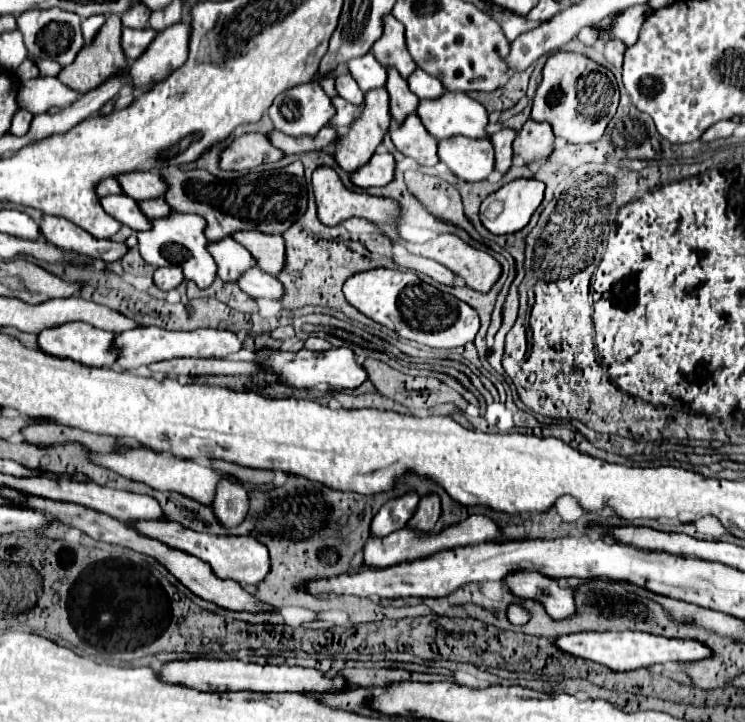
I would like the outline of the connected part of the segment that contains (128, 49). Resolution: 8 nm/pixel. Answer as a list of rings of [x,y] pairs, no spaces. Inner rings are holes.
[[[123,27],[123,37],[121,37],[121,45],[125,51],[127,59],[137,59],[143,55],[143,51],[149,47],[149,43],[155,39],[157,31],[155,29],[129,29]]]

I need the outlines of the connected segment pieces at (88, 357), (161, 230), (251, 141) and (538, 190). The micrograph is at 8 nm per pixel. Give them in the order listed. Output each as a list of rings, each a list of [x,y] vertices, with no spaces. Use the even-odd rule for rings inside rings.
[[[63,323],[59,327],[51,327],[51,329],[41,331],[39,333],[39,347],[41,347],[41,351],[49,351],[49,355],[69,357],[69,359],[83,363],[83,365],[111,367],[119,357],[119,351],[113,347],[113,339],[115,339],[115,333],[97,329],[87,323]]]
[[[173,213],[165,219],[153,219],[153,229],[145,233],[137,233],[139,253],[153,267],[181,267],[185,279],[195,281],[199,289],[207,289],[217,277],[217,265],[213,255],[209,253],[207,237],[205,237],[205,219],[199,215]]]
[[[245,133],[225,151],[221,153],[219,167],[227,171],[243,171],[243,169],[253,169],[263,163],[277,163],[283,159],[283,151],[277,149],[271,139],[263,133]]]
[[[519,177],[515,181],[509,181],[507,185],[503,185],[499,191],[491,193],[483,201],[481,209],[485,209],[493,201],[503,203],[503,211],[495,219],[487,219],[481,215],[483,225],[493,235],[505,235],[505,233],[515,233],[523,229],[529,223],[535,209],[541,205],[543,191],[545,191],[545,183],[537,181],[535,177],[531,179]]]

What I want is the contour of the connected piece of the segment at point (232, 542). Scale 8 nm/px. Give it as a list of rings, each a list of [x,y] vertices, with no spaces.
[[[135,521],[129,523],[131,527],[135,527],[139,533],[153,537],[157,541],[167,543],[169,547],[181,549],[189,555],[199,557],[201,561],[209,563],[213,573],[217,573],[217,577],[221,579],[231,579],[237,581],[239,585],[257,585],[265,579],[265,575],[271,569],[271,559],[269,559],[269,549],[259,543],[253,537],[233,537],[233,535],[211,535],[211,533],[197,533],[193,529],[187,529],[175,521]]]

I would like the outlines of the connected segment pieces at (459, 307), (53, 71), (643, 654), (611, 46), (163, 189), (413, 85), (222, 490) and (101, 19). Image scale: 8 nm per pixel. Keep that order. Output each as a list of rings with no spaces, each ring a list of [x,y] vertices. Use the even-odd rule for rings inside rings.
[[[369,269],[351,275],[343,285],[345,299],[375,323],[397,331],[399,337],[423,343],[435,349],[461,347],[475,339],[479,331],[479,315],[465,301],[443,293],[421,281],[407,269]]]
[[[29,55],[29,59],[33,59],[39,65],[39,75],[57,75],[59,73],[59,65],[55,61],[47,61],[47,59],[35,59],[33,55]]]
[[[603,631],[603,633],[573,633],[559,637],[555,645],[581,659],[589,659],[595,663],[601,663],[613,671],[633,671],[641,667],[651,667],[655,663],[667,663],[667,661],[683,661],[683,663],[693,663],[701,661],[713,655],[713,649],[707,647],[701,641],[695,639],[669,639],[653,633],[643,633],[643,631]]]
[[[611,39],[611,41],[607,41],[607,43],[603,45],[603,55],[605,55],[605,59],[607,59],[611,65],[621,67],[625,49],[627,49],[625,43],[621,43],[621,41],[617,41],[617,39]]]
[[[127,173],[119,177],[125,195],[133,197],[135,201],[147,201],[155,197],[165,197],[169,185],[159,173]]]
[[[417,69],[417,71],[407,79],[407,83],[409,83],[409,89],[411,89],[419,99],[437,99],[437,97],[441,97],[441,95],[447,93],[445,85],[443,85],[437,77],[425,73],[423,69]]]
[[[221,479],[215,489],[213,509],[223,525],[239,525],[247,509],[247,489],[237,479]]]
[[[91,15],[87,19],[83,19],[81,23],[81,31],[85,39],[93,39],[93,35],[99,31],[99,27],[105,23],[105,15]]]

